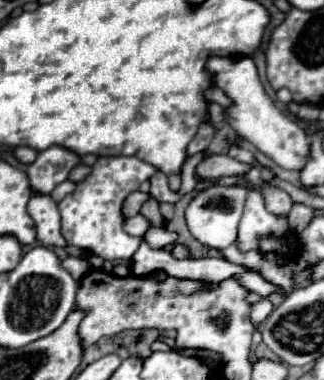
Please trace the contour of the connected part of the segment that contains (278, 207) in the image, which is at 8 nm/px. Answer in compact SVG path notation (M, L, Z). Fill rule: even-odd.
M261 183L261 191L263 191L263 197L265 197L265 205L271 213L275 215L287 215L293 207L293 201L291 197L279 189L279 187L269 187L269 183Z

